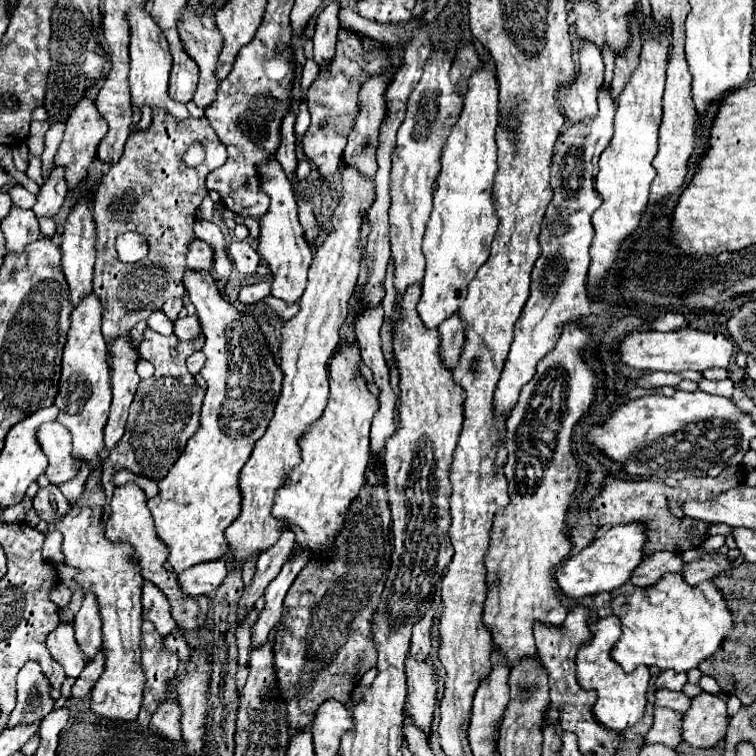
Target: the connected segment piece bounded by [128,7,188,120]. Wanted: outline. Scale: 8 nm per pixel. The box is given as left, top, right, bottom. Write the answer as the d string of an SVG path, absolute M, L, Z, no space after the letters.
M146 7L132 9L128 13L130 27L132 27L132 39L130 39L130 93L132 93L132 107L142 109L166 109L178 120L188 118L188 110L184 103L176 103L168 95L168 79L170 79L170 69L172 69L172 55L168 49L168 41L162 35L160 27L152 19L152 15L146 11Z

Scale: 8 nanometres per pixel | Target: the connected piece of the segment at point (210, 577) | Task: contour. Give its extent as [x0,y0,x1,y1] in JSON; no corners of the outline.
[178,557,228,595]

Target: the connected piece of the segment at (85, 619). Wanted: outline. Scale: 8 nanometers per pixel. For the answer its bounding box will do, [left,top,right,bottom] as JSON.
[76,591,102,659]

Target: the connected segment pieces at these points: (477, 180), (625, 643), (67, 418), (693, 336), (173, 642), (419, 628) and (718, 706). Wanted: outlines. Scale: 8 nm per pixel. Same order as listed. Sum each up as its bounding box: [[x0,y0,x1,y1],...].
[[418,43,498,327],[612,575,734,673],[56,293,110,467],[620,329,734,373],[164,629,190,663],[410,609,436,659],[682,693,730,749]]

